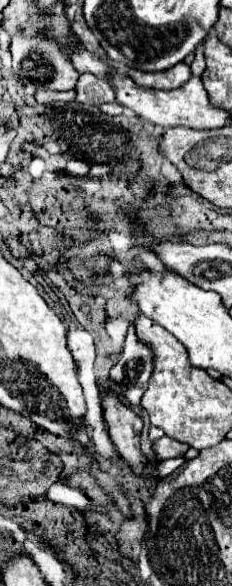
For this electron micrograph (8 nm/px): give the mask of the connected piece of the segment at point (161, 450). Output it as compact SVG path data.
M162 436L160 440L156 440L152 448L154 448L154 462L184 456L184 452L188 450L188 446L184 446L182 442L176 442L176 440L168 438L168 436Z

